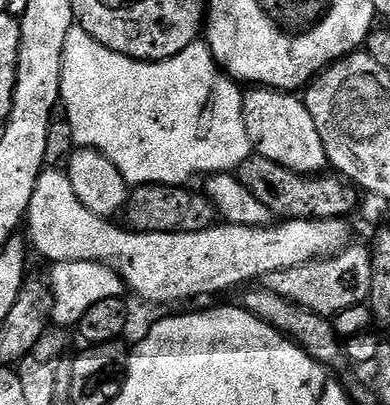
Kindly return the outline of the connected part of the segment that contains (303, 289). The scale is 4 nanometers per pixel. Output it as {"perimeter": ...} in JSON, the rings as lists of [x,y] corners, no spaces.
{"perimeter":[[[352,242],[334,256],[324,256],[322,260],[310,260],[301,266],[293,266],[285,270],[266,272],[261,277],[262,287],[289,298],[289,302],[297,302],[297,306],[305,306],[305,310],[313,310],[313,314],[321,314],[334,318],[339,312],[350,307],[366,305],[370,298],[370,247],[366,243]]]}

